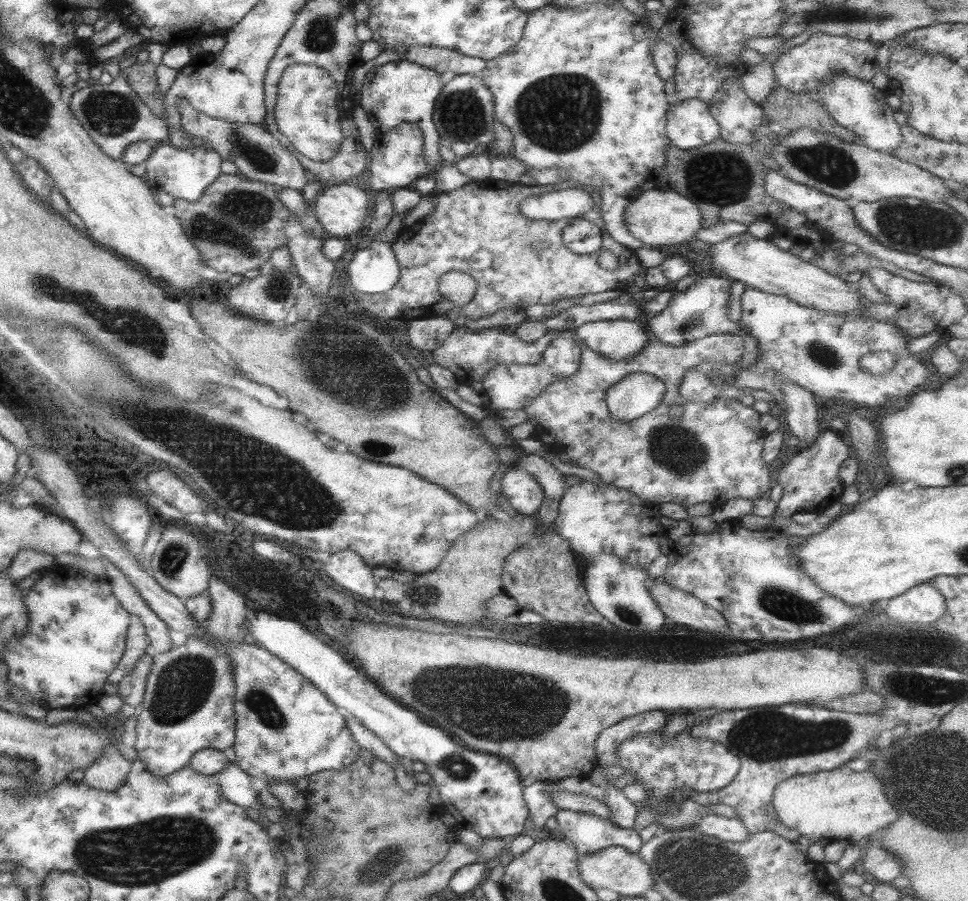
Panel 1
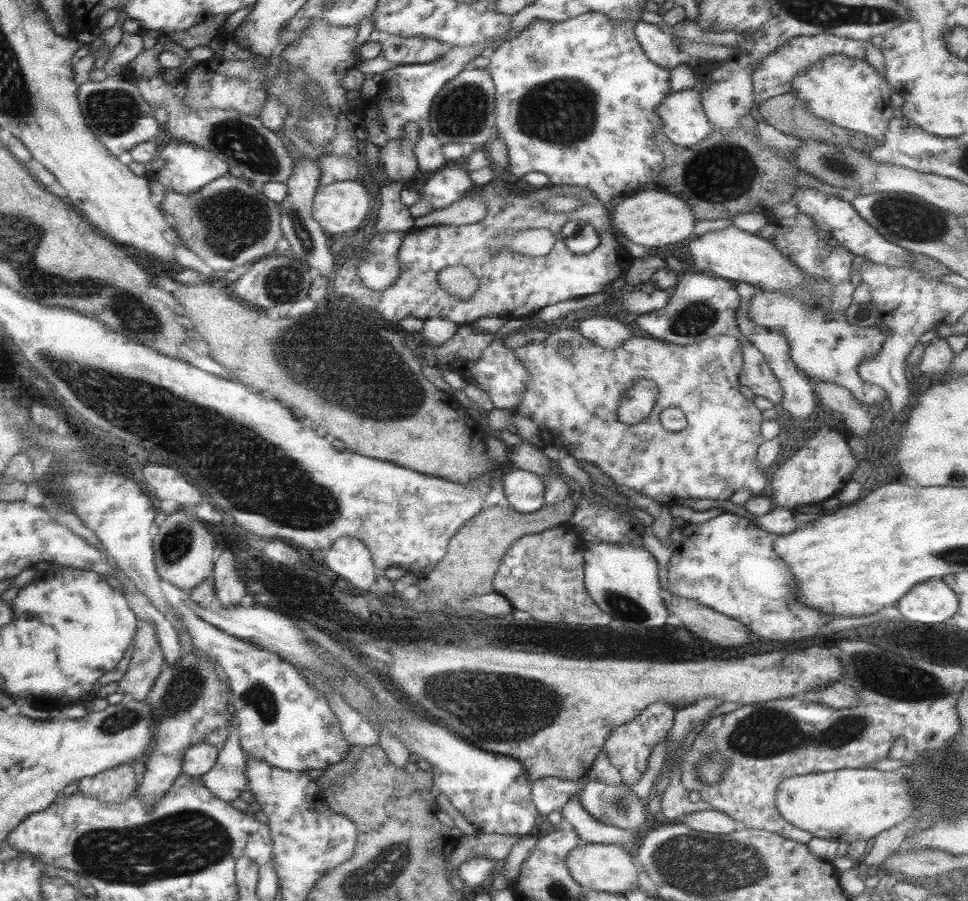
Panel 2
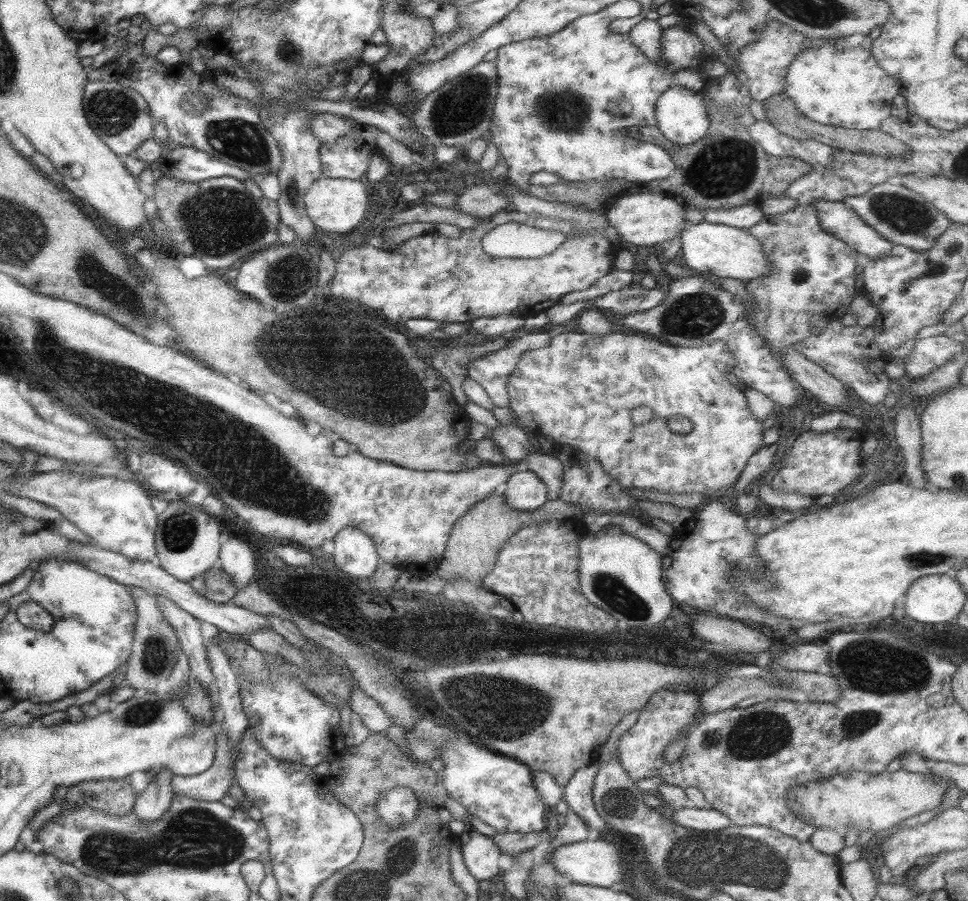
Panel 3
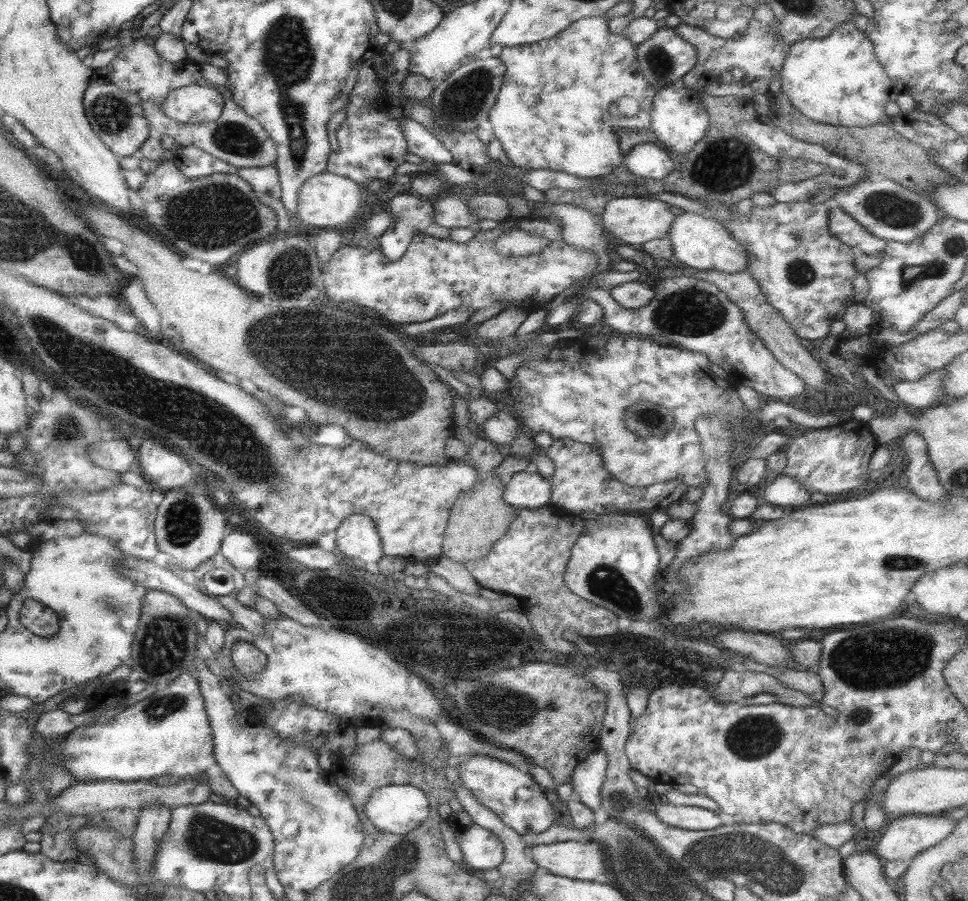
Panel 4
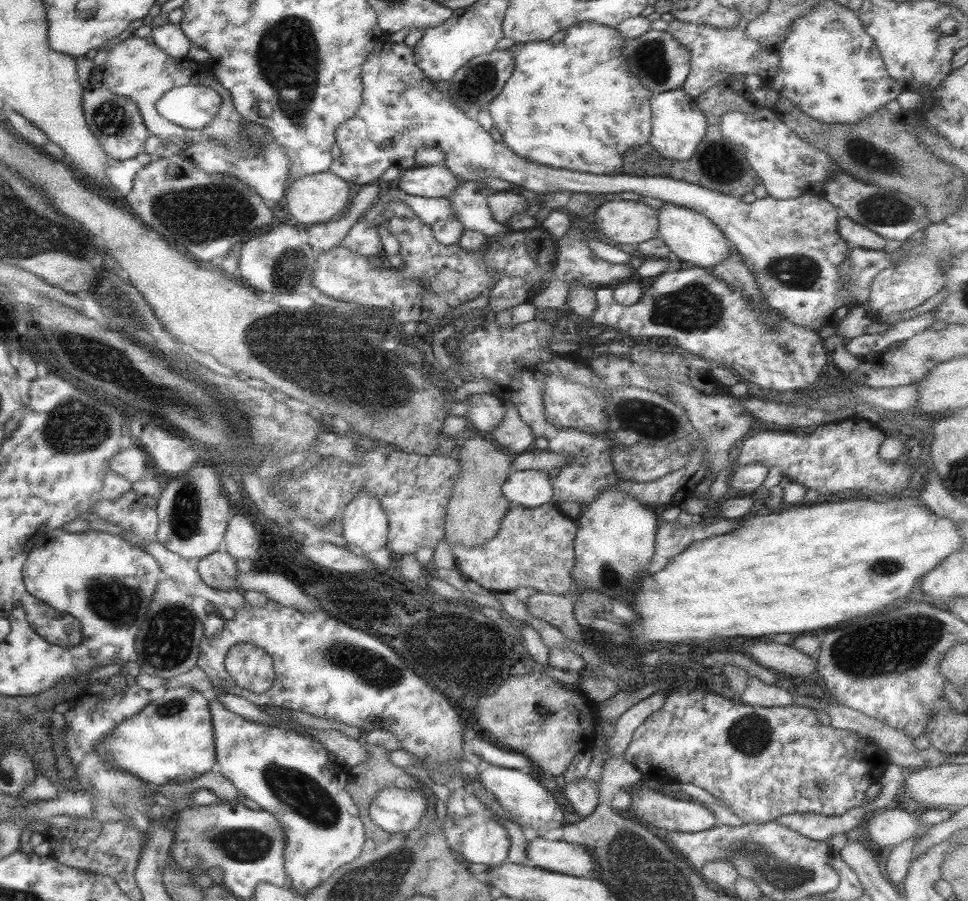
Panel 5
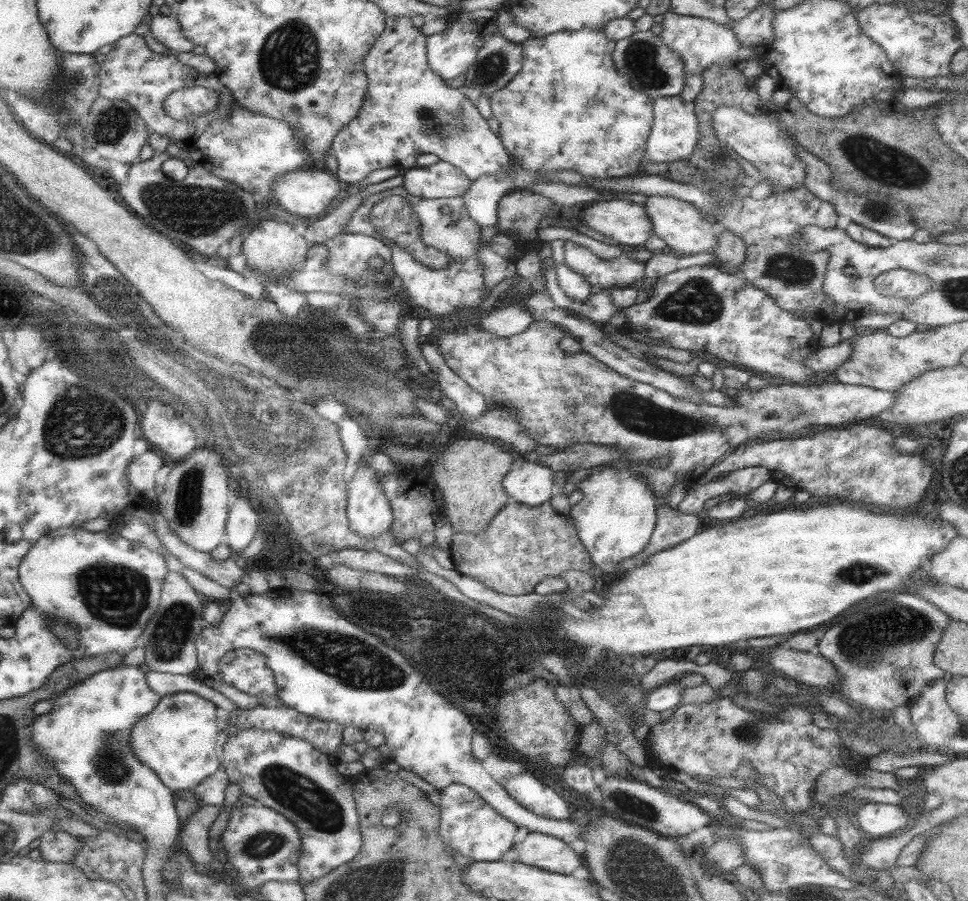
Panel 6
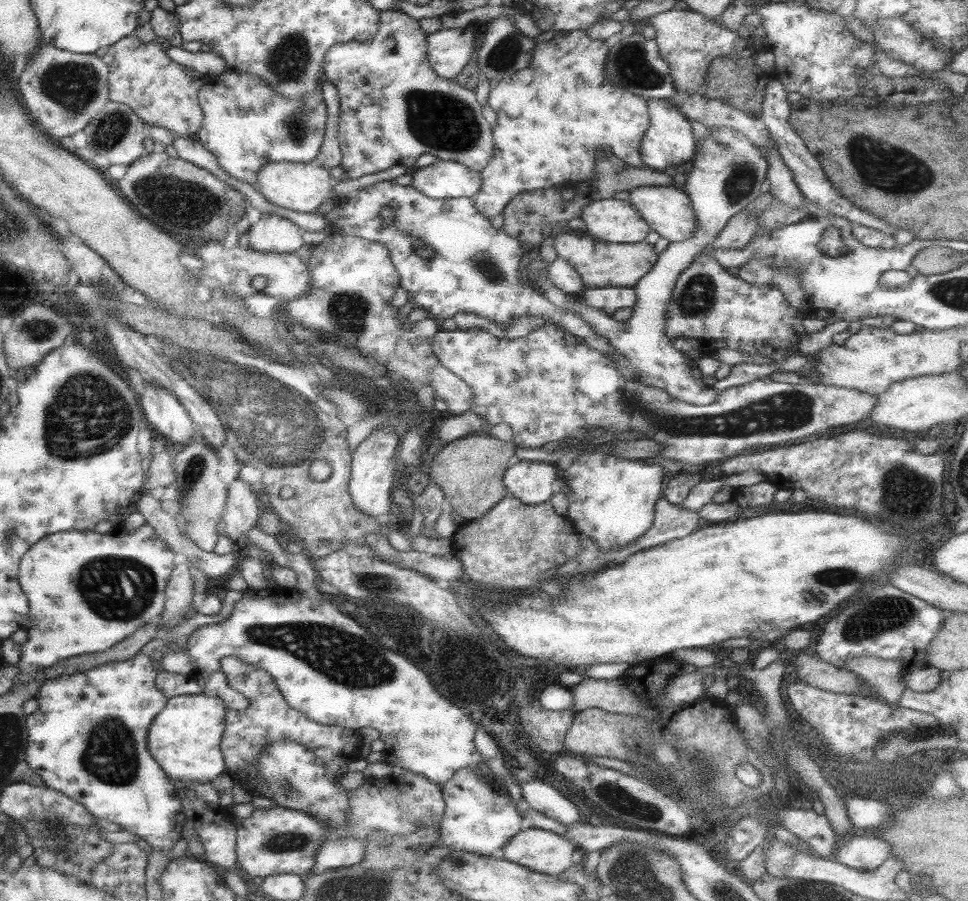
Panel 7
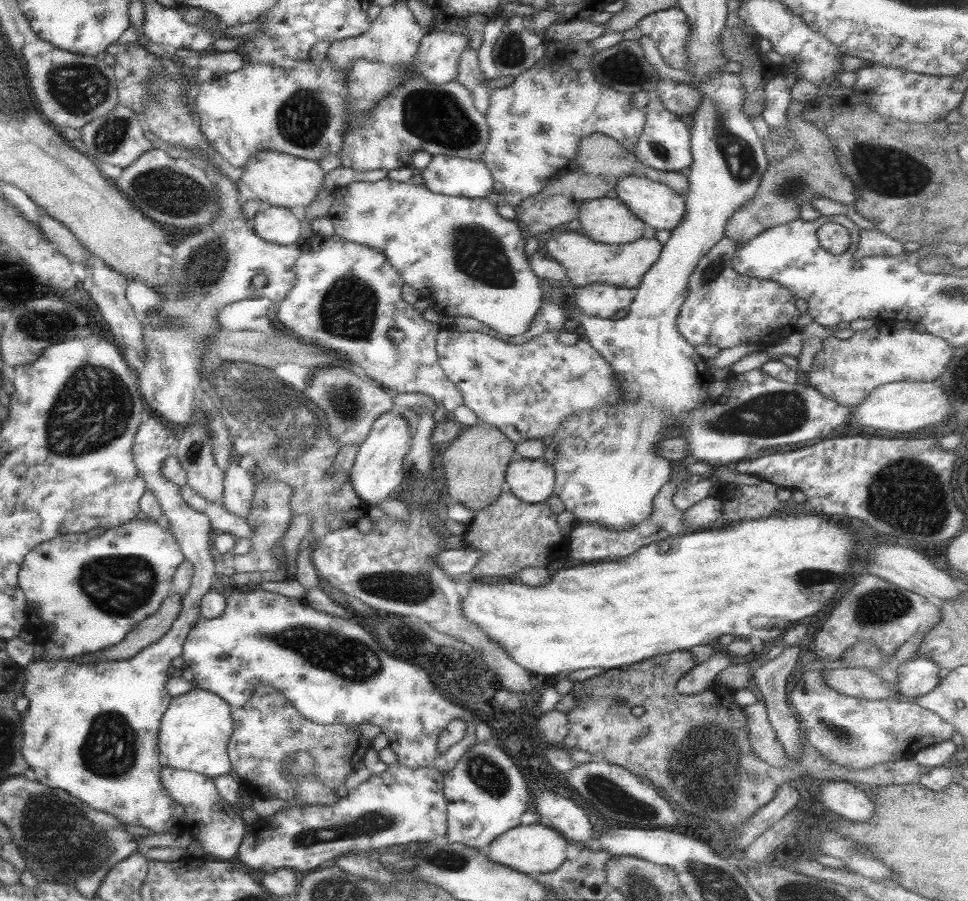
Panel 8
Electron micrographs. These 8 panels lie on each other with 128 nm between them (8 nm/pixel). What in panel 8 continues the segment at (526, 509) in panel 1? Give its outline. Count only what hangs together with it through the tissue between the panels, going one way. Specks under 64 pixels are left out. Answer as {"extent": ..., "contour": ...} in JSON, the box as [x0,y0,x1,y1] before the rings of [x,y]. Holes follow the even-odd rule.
{"extent":[504,459,554,504],"contour":[[[517,459],[505,470],[504,489],[529,504],[544,502],[552,495],[554,471],[541,459]]]}

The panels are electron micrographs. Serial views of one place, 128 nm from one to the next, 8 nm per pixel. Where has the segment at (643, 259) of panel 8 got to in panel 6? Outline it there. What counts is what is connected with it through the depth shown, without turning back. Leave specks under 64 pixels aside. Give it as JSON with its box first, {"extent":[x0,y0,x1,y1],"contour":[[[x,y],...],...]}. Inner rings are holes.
{"extent":[563,241,644,294],"contour":[[[570,241],[563,244],[563,262],[573,272],[580,274],[591,287],[591,294],[597,291],[616,289],[621,287],[629,287],[638,284],[639,278],[644,276],[644,262],[638,262],[631,259],[631,253],[635,252],[635,248],[629,248],[629,251],[621,251],[621,254],[613,258],[599,258],[589,249],[581,245],[576,245]]]}

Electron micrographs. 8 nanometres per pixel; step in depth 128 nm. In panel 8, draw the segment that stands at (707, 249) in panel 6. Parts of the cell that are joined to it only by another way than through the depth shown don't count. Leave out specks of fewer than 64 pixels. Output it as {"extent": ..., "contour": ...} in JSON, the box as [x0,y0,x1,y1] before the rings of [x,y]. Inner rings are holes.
{"extent":[613,175,684,230],"contour":[[[625,175],[617,178],[613,192],[633,216],[655,230],[671,230],[684,213],[683,198],[665,183]]]}

